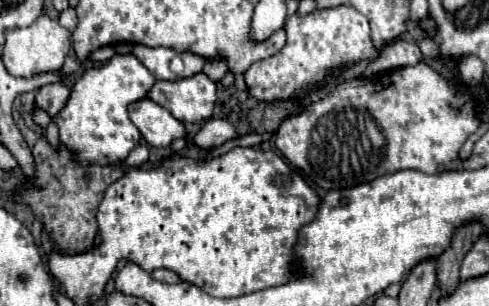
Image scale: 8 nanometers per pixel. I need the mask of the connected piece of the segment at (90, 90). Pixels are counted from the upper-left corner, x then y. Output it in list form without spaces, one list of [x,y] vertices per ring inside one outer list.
[[[116,54],[102,66],[90,68],[76,78],[64,110],[52,118],[60,130],[60,142],[68,150],[76,150],[76,162],[108,166],[126,160],[140,144],[140,130],[128,118],[128,106],[146,98],[154,82],[154,74],[134,54]]]

